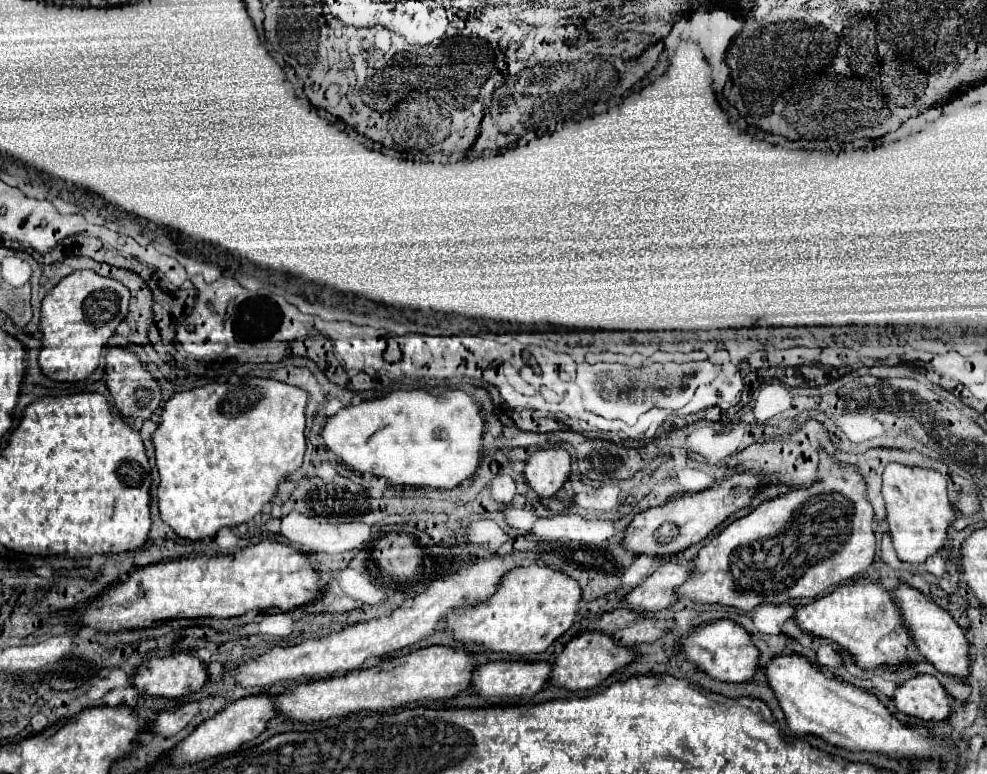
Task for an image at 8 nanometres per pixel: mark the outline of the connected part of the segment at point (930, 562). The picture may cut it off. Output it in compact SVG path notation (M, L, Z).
M935 553L935 555L931 555L931 559L927 559L925 561L925 565L923 565L929 573L933 573L933 575L937 575L937 577L941 577L945 571L947 571L947 563L943 561L943 557L939 555L939 553Z

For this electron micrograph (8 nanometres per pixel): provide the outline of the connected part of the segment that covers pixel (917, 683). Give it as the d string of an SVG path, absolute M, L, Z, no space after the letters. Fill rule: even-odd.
M915 675L895 689L895 705L901 713L921 719L945 719L951 715L949 695L931 675Z

